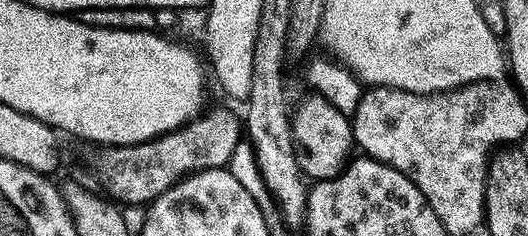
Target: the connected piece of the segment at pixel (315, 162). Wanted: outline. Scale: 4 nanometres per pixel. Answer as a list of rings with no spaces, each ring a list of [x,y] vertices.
[[[317,93],[311,96],[311,99],[304,100],[296,107],[292,115],[298,165],[307,180],[327,183],[329,179],[338,178],[346,170],[355,154],[354,125],[347,112],[339,111],[335,103],[323,99]]]

